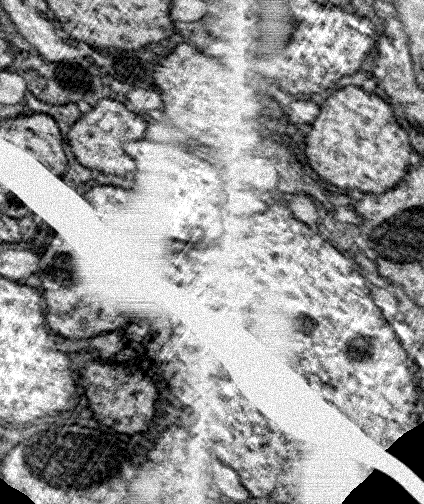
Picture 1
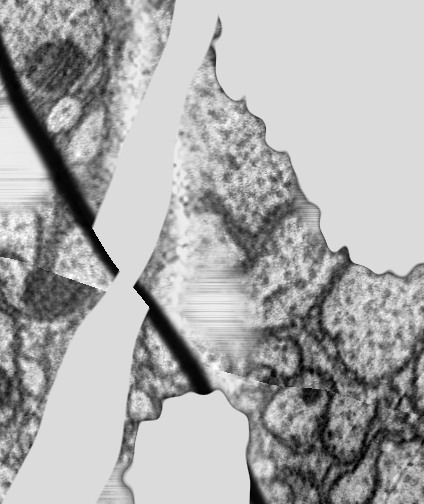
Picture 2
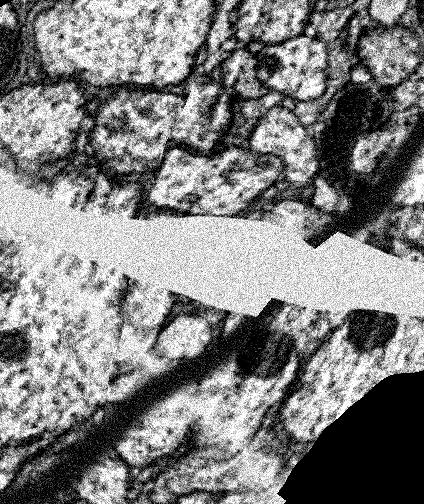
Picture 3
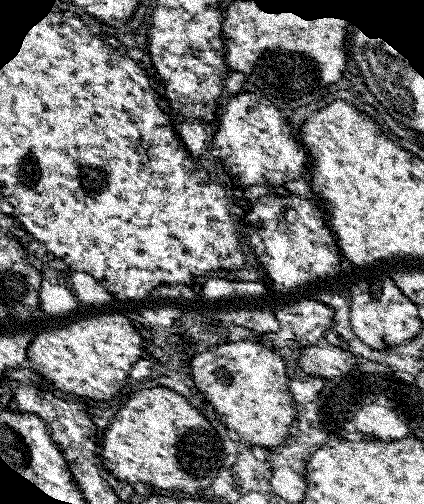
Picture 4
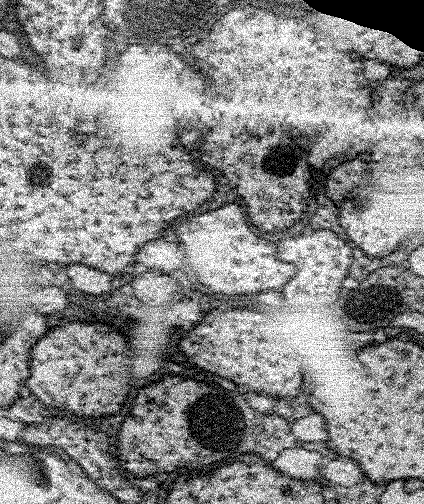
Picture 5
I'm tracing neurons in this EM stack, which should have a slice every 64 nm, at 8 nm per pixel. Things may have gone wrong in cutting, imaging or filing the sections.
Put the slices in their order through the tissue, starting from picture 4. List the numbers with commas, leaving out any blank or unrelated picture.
4, 3, 2, 5, 1

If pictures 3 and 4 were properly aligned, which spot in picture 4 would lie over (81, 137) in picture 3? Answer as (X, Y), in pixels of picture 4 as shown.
(259, 185)

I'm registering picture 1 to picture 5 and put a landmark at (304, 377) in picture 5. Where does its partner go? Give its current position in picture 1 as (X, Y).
(163, 54)

